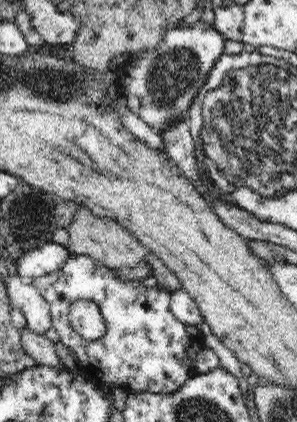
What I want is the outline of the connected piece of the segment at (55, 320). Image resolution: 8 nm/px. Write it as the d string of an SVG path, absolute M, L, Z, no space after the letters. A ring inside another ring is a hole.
M71 254L67 262L55 272L39 276L31 280L50 305L52 326L55 327L59 340L77 356L77 369L80 369L87 381L98 382L107 388L117 387L130 392L153 394L169 394L175 392L189 377L195 373L195 357L205 346L203 336L196 329L185 324L170 310L170 292L163 288L139 288L137 282L125 280L121 282L112 267L103 266L100 262L85 254ZM88 298L94 300L105 321L105 334L97 340L87 341L73 329L69 321L71 304L77 300Z

